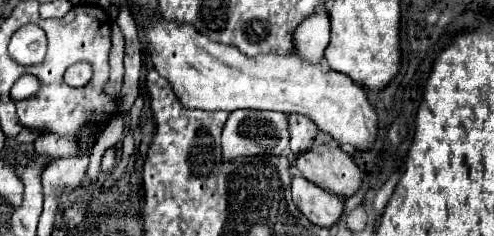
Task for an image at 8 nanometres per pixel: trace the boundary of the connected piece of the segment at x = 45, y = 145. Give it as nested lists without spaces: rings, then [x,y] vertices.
[[[43,134],[35,140],[35,148],[39,148],[41,156],[49,158],[71,158],[77,154],[77,146],[73,138],[63,138],[57,134]]]

